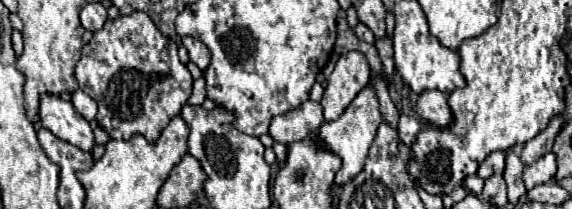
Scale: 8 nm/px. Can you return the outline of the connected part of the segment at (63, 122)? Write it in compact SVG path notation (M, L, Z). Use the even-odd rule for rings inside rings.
M41 96L41 126L53 132L57 138L91 152L95 146L93 130L89 122L75 110L71 102L59 96Z

